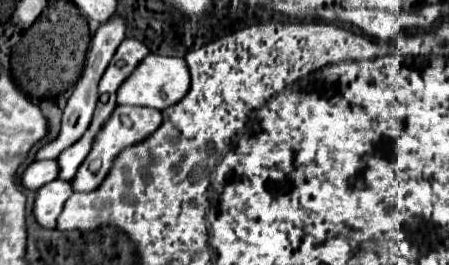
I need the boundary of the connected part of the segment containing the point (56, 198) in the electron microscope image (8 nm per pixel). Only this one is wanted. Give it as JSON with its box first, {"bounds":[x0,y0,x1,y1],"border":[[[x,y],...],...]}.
{"bounds":[34,179,72,229],"border":[[[54,179],[46,185],[42,185],[36,191],[36,199],[34,199],[36,221],[46,229],[54,229],[58,213],[62,211],[62,205],[64,205],[66,197],[70,197],[70,193],[72,193],[72,189],[70,189],[68,181]]]}

